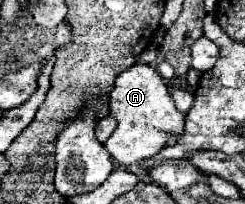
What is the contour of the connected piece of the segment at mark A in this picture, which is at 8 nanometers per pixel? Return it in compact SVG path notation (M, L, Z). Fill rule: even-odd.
M135 64L115 80L109 110L117 118L117 128L105 142L105 148L111 158L123 166L157 154L167 144L167 136L171 132L181 134L185 128L185 114L175 108L163 78L149 64Z

